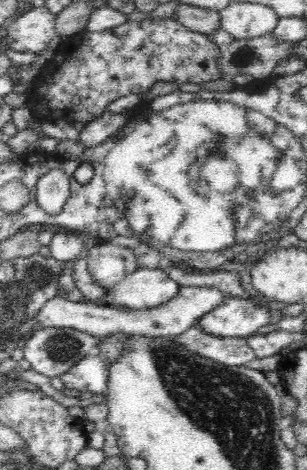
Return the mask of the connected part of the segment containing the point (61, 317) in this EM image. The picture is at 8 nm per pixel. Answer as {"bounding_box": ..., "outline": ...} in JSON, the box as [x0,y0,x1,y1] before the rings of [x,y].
{"bounding_box":[35,286,228,338],"outline":[[[187,286],[181,287],[179,293],[172,300],[154,308],[140,310],[113,306],[108,301],[88,304],[86,302],[72,302],[56,296],[38,311],[35,316],[35,325],[40,329],[72,327],[98,338],[117,332],[152,338],[169,337],[182,334],[187,328],[194,326],[202,318],[202,315],[214,310],[224,300],[224,297],[228,296],[221,290],[209,286]]]}

